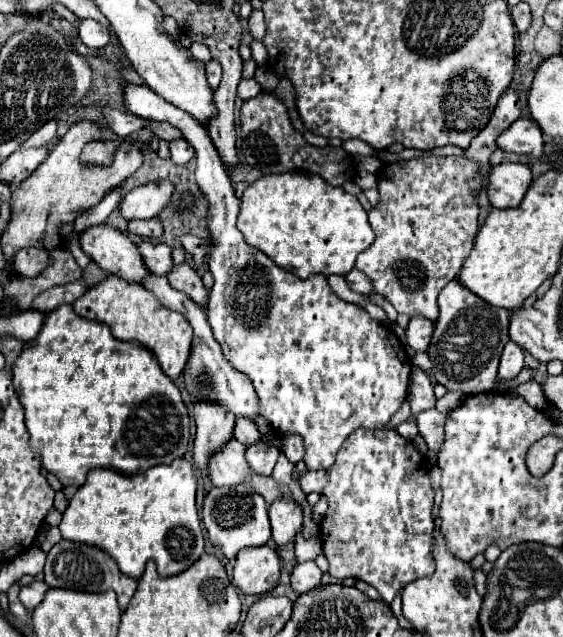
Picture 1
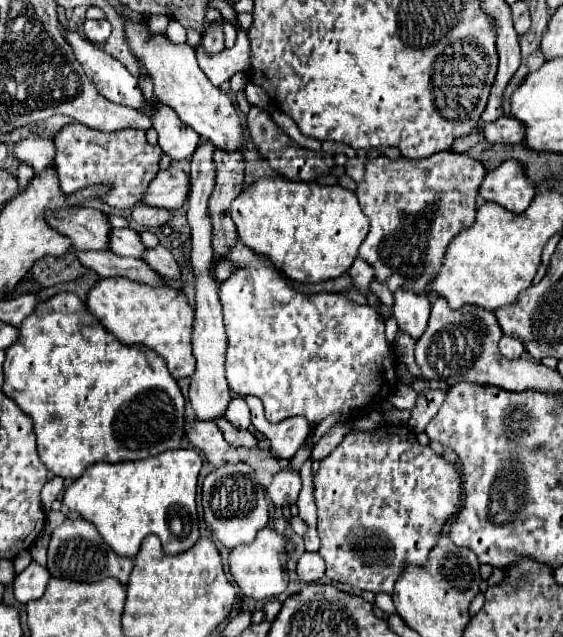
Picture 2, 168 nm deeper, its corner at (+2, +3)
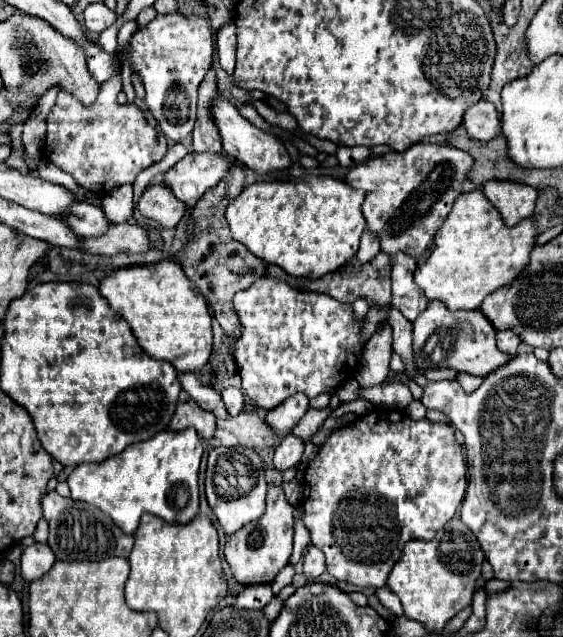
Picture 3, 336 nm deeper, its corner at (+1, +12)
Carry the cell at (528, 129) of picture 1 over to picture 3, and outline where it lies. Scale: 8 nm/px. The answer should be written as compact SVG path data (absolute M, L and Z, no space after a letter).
M481 100L477 108L465 112L463 126L475 140L491 140L501 134L501 116L489 100Z

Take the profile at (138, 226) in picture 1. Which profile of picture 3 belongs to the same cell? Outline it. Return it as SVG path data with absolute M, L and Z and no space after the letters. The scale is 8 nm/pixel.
M163 184L149 186L137 202L137 210L163 228L175 228L185 214L185 204L173 196Z

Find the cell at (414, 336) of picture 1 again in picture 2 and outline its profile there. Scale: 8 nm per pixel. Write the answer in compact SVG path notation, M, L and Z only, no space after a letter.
M398 289L394 293L394 317L398 321L398 327L418 339L428 323L430 317L430 297L408 293L406 289Z

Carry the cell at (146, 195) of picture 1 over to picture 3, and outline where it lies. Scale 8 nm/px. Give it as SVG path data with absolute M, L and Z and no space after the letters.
M187 154L173 168L163 172L163 184L185 204L193 206L207 188L213 188L229 170L227 156Z

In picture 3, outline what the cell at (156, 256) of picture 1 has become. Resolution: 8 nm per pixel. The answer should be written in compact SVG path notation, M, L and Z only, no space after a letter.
M77 202L77 216L73 216L73 220L67 222L79 236L87 236L87 238L103 236L111 224L111 220L105 216L101 208L91 206L87 202Z

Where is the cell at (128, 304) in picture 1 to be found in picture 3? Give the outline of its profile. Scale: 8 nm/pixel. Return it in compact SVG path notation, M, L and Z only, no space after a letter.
M175 262L119 268L99 284L99 294L133 328L139 346L153 358L169 360L177 372L201 370L213 350L211 312L199 288Z

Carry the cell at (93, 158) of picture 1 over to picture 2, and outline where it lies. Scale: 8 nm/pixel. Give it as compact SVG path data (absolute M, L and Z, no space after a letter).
M72 121L56 133L54 145L54 167L58 171L60 189L64 193L76 193L92 185L108 185L110 191L102 201L114 209L132 209L136 203L140 203L148 183L158 173L158 163L162 157L162 149L158 145L150 145L146 141L146 133L136 127L104 133Z

